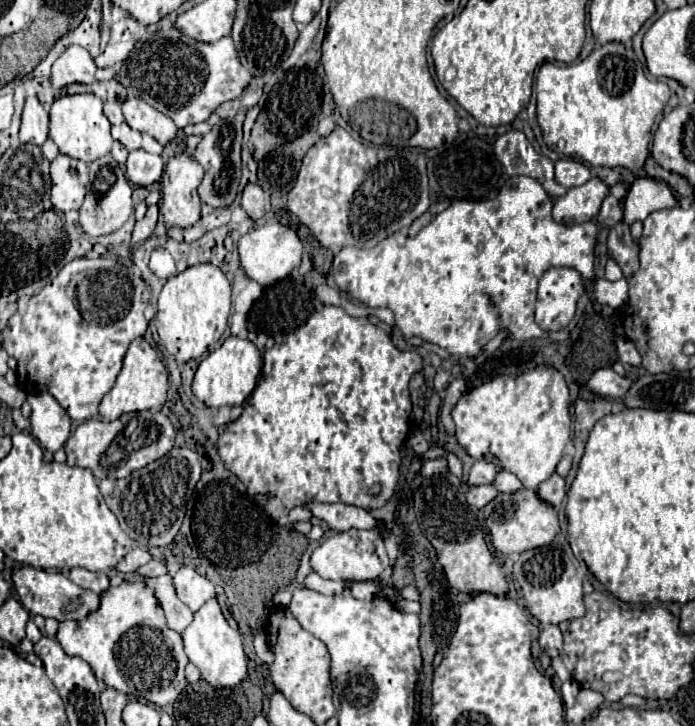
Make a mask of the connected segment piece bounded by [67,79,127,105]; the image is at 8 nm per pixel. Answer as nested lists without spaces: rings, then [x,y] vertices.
[[[116,79],[98,81],[90,85],[73,83],[67,88],[69,95],[83,93],[95,94],[101,99],[103,105],[111,101],[124,102],[127,98],[127,91]]]

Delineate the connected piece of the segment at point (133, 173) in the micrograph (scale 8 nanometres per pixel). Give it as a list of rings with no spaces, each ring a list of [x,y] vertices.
[[[133,150],[127,158],[127,180],[135,186],[149,186],[161,180],[165,160],[159,154],[149,154],[145,150]]]

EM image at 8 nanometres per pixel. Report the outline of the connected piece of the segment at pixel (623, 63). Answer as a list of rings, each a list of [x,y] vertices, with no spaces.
[[[611,42],[595,48],[579,64],[543,64],[536,74],[535,94],[537,121],[543,132],[543,140],[551,150],[565,156],[579,156],[591,166],[623,166],[629,170],[641,170],[649,156],[651,126],[669,100],[669,86],[661,80],[647,78],[633,48]]]

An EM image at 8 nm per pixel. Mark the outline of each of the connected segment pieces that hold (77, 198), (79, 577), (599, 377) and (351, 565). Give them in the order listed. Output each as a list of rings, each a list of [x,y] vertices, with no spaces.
[[[59,154],[51,162],[51,204],[57,212],[79,210],[89,184],[89,166],[83,160]]]
[[[73,568],[69,572],[69,578],[79,584],[81,588],[87,588],[87,590],[93,590],[97,592],[99,596],[109,588],[109,576],[107,574],[97,574],[97,572],[89,572],[89,570],[83,570],[83,568]]]
[[[601,368],[597,370],[587,386],[599,394],[599,396],[609,396],[609,398],[623,398],[627,394],[627,390],[631,388],[633,380],[629,376],[619,376],[613,368]]]
[[[347,530],[335,532],[333,536],[325,538],[311,554],[311,568],[327,580],[343,580],[343,582],[357,582],[357,580],[377,580],[379,574],[389,564],[383,538],[377,530]]]

